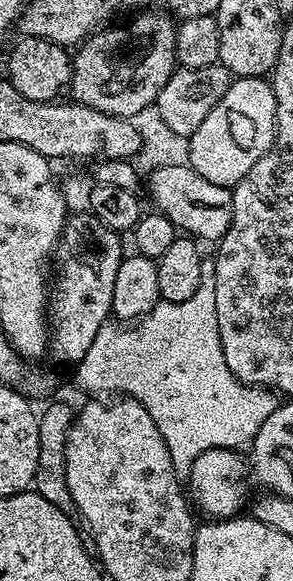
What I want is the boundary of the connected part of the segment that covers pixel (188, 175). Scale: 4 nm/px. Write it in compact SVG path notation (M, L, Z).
M191 166L156 168L148 175L150 181L150 198L155 202L157 213L166 215L179 231L201 240L203 243L217 243L228 232L232 224L234 196L229 186L212 184L204 180L200 172Z

